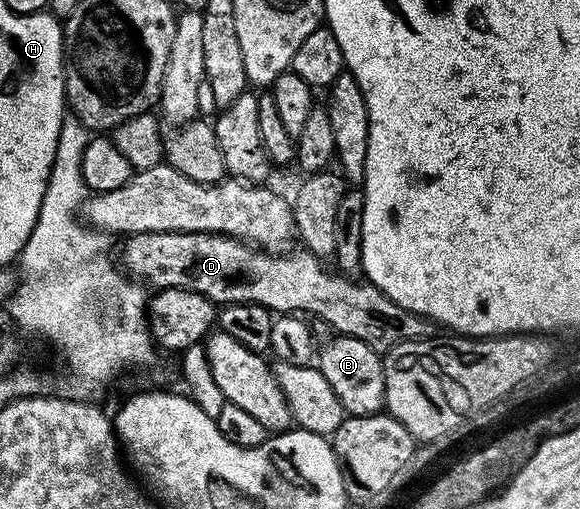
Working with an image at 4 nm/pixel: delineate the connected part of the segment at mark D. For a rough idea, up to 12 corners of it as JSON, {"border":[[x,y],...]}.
{"border":[[216,232],[126,237],[122,267],[216,306],[312,312],[380,354],[432,335],[302,246]]}

